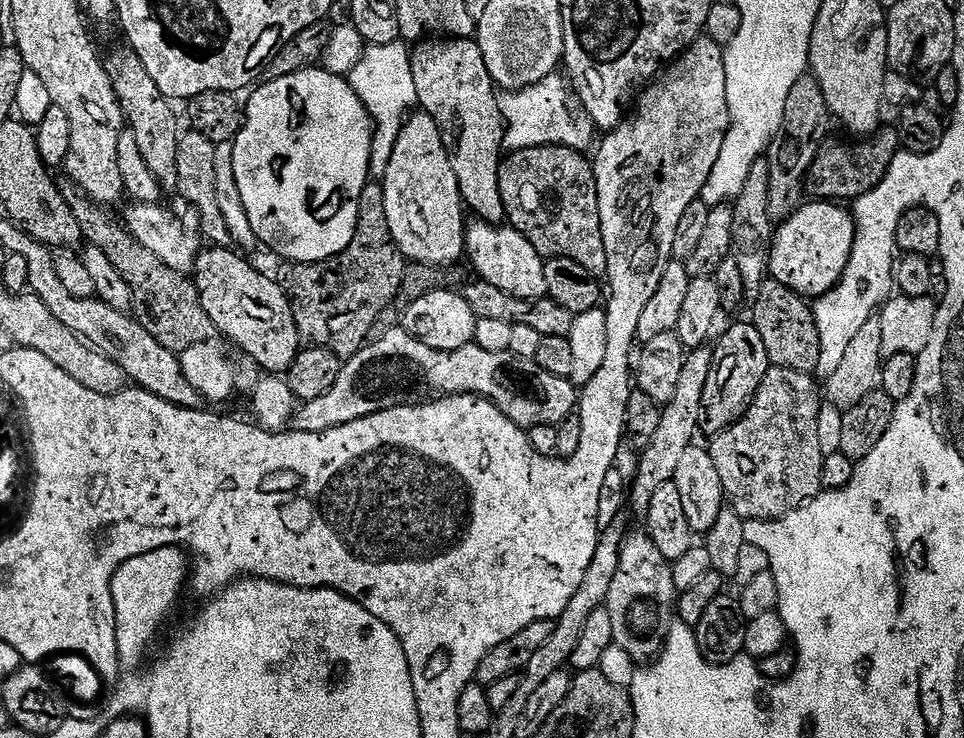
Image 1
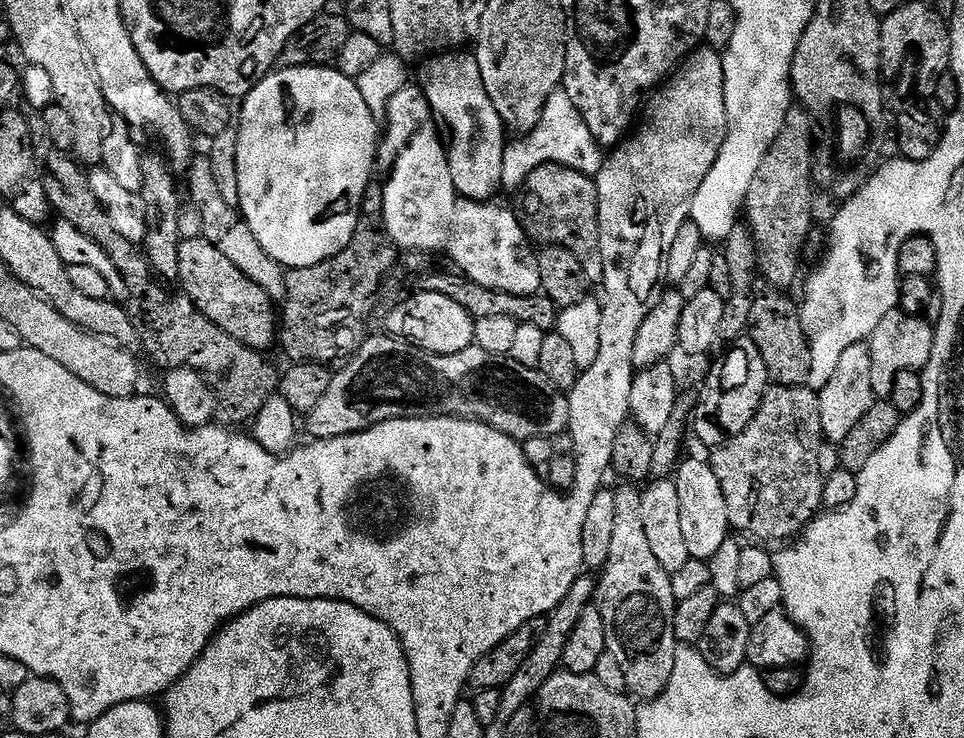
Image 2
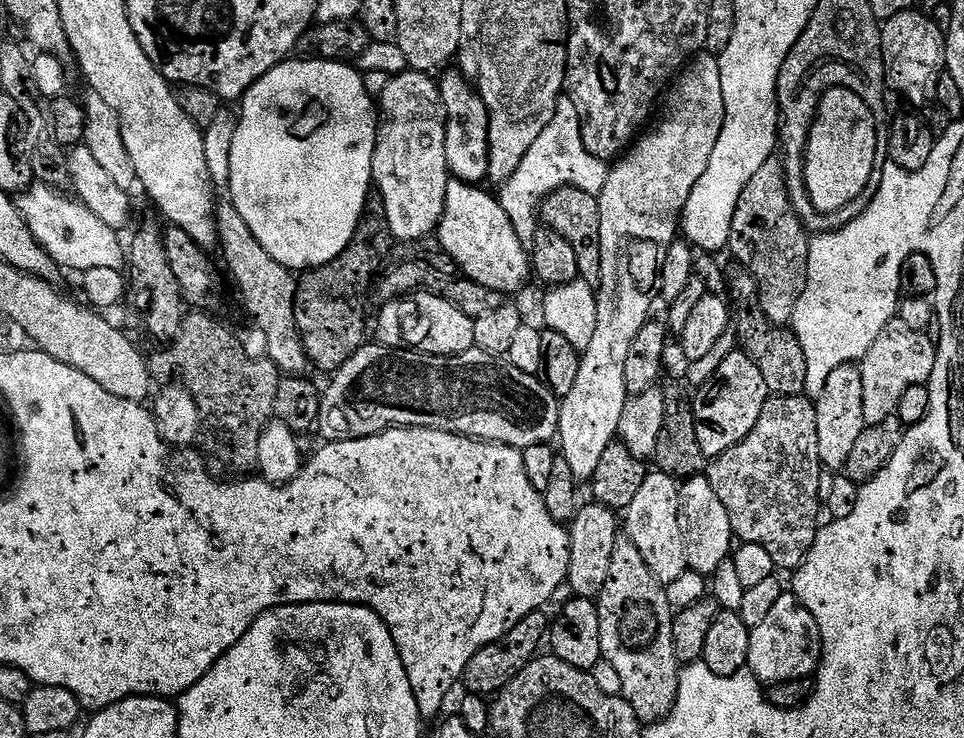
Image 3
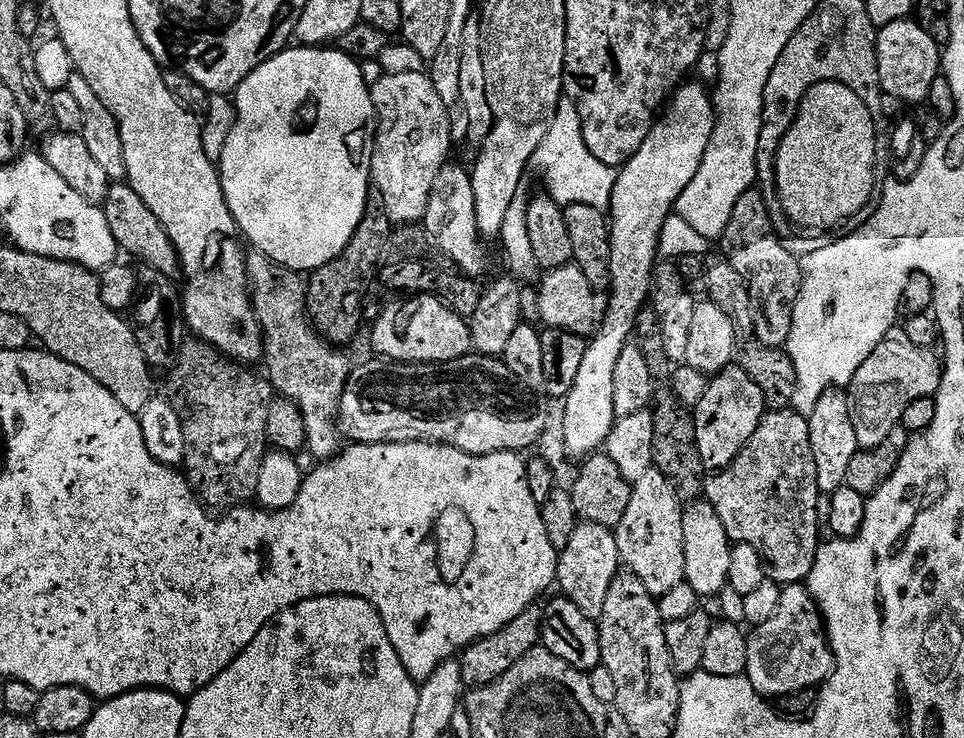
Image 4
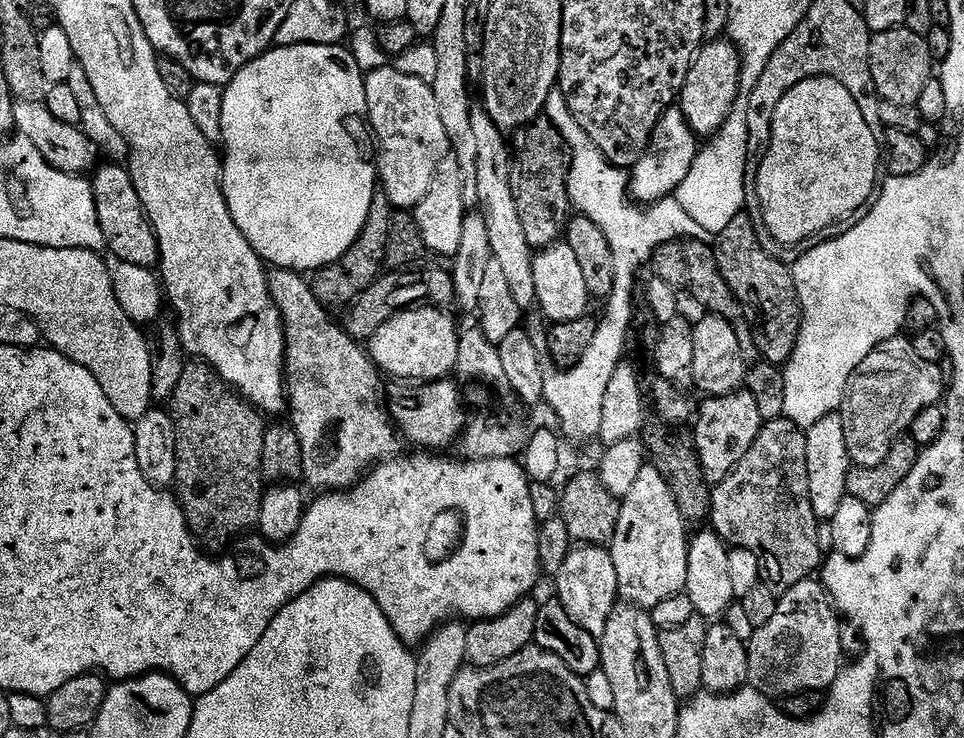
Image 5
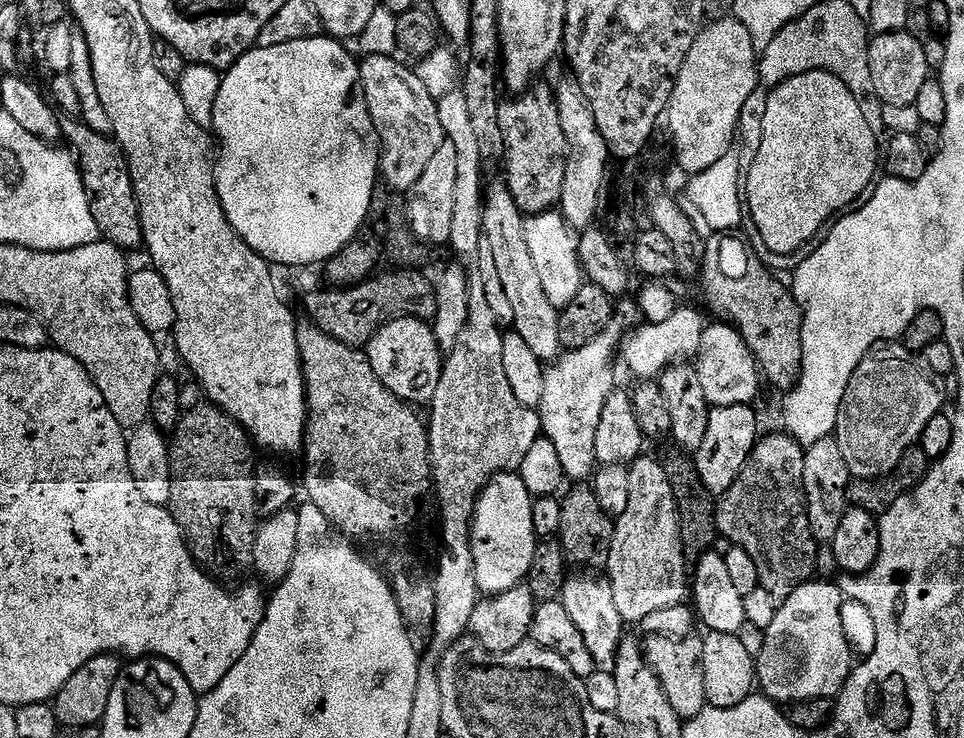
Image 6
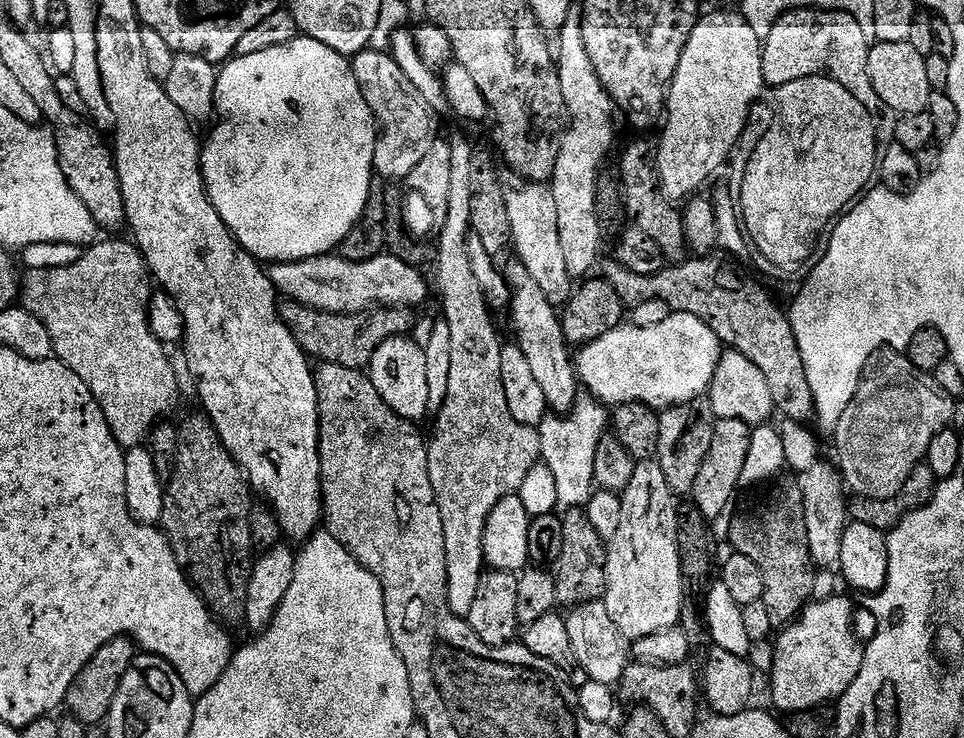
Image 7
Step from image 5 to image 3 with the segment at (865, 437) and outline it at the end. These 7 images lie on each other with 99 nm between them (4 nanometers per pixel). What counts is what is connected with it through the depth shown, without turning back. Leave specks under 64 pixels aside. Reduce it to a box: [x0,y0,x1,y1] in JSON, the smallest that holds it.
[858,318,938,425]

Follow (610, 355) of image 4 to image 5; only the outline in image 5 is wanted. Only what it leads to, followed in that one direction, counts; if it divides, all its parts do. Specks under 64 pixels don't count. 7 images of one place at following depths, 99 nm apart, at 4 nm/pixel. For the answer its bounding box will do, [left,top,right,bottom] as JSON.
[630,106,698,205]

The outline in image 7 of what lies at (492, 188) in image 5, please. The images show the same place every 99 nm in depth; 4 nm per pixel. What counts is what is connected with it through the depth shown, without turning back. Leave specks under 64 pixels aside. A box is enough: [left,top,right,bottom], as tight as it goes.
[503,258,578,414]

